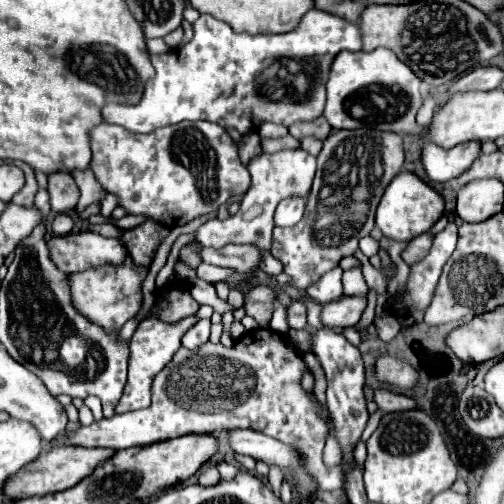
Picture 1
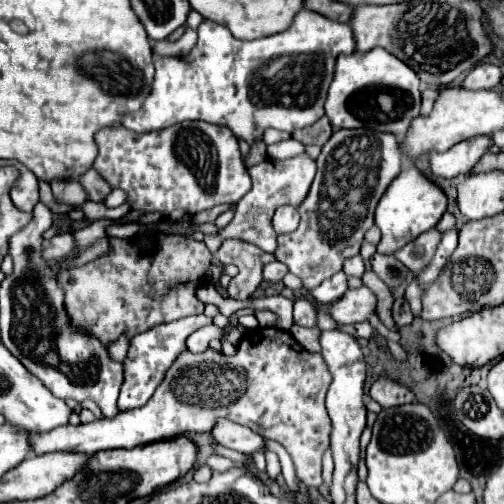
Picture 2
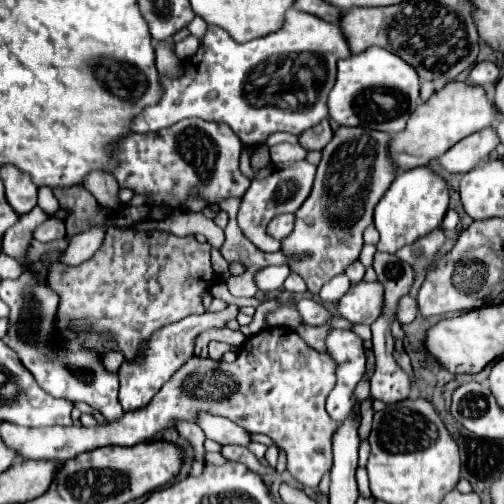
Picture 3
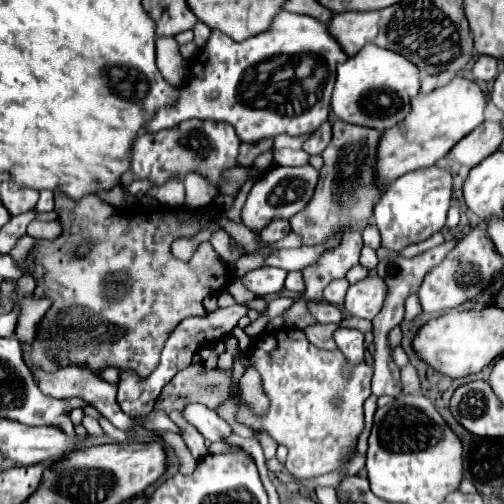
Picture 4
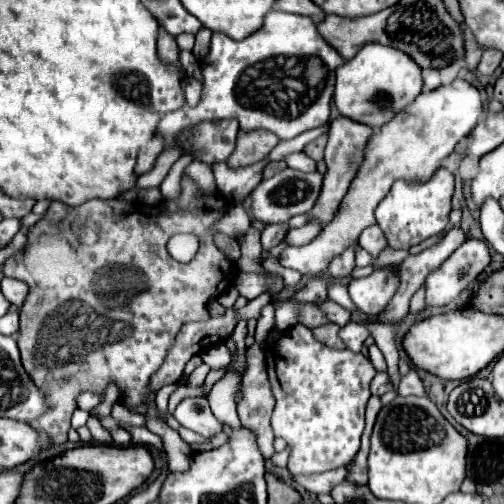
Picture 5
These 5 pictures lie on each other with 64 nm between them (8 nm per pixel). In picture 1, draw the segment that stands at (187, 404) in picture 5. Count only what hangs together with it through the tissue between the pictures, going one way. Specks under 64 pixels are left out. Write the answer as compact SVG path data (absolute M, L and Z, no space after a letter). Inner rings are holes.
M244 428L228 430L228 438L230 438L232 450L238 452L238 454L248 454L252 458L260 458L268 466L276 464L276 466L282 468L284 474L286 474L286 468L292 468L294 476L298 480L300 496L312 494L312 492L318 490L316 482L312 482L312 478L306 476L306 472L302 470L300 454L296 450L288 448L286 444L280 444L278 440L272 440L270 436L264 436L262 432L244 430Z

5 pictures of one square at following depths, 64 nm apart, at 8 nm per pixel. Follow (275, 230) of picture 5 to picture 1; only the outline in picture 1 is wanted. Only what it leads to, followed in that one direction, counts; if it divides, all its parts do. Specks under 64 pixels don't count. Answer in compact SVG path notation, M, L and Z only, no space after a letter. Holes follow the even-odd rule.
M288 198L278 204L274 224L280 228L292 228L300 222L302 214L304 214L304 198Z

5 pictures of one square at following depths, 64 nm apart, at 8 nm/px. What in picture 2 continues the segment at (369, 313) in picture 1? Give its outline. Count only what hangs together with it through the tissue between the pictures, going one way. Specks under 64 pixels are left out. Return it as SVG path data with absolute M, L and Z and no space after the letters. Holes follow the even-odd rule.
M361 322L358 324L351 324L351 325L342 325L339 327L340 330L352 334L353 336L357 338L364 338L364 339L370 339L373 334L373 328L369 324L369 322Z

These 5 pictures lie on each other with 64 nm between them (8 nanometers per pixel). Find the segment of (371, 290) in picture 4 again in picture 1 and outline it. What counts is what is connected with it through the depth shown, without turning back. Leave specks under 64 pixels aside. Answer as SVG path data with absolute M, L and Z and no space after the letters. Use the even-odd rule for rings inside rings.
M342 296L334 302L324 304L322 322L328 328L354 326L362 318L362 312L366 310L366 306L368 306L366 296Z

